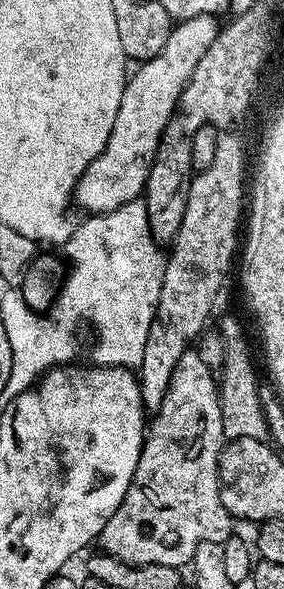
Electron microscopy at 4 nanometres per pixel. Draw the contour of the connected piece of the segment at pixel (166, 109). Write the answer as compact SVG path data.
M202 16L175 23L164 50L160 50L158 56L139 63L135 67L138 69L129 73L120 110L116 110L116 122L112 122L112 134L102 153L90 163L88 170L84 170L74 188L73 203L77 207L79 204L87 208L85 211L90 214L111 212L145 193L158 143L174 112L178 111L178 99L214 42L214 22L214 16Z

